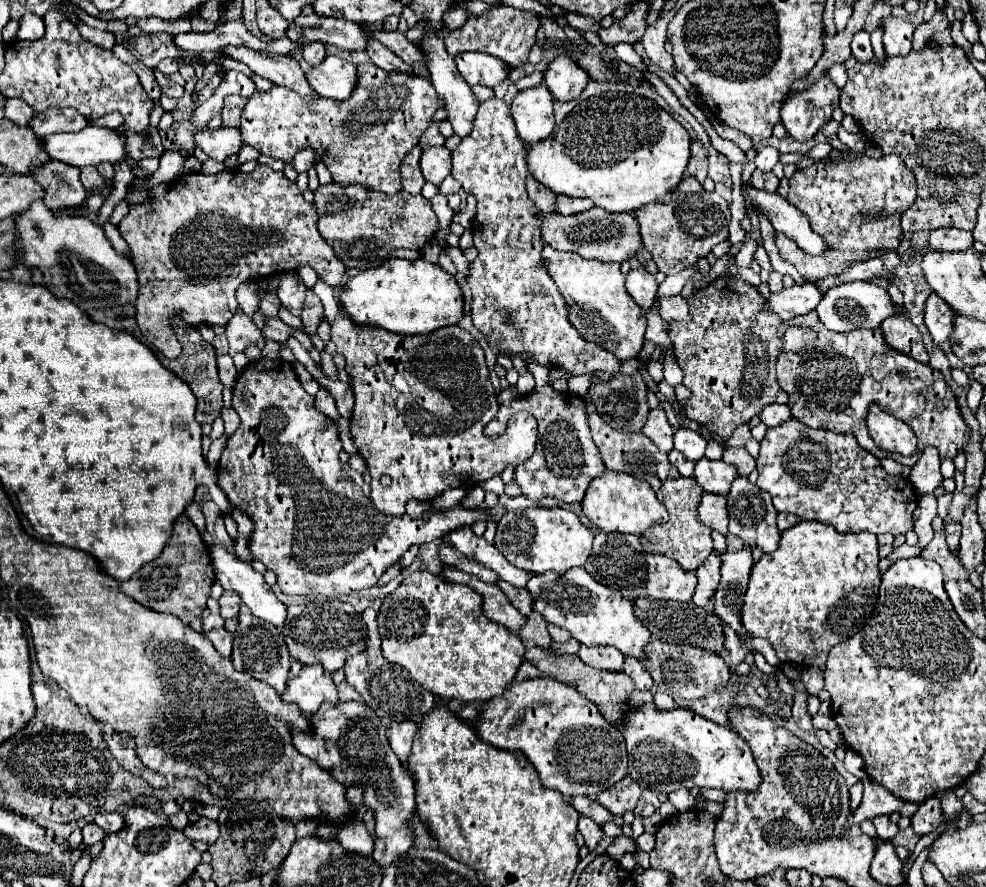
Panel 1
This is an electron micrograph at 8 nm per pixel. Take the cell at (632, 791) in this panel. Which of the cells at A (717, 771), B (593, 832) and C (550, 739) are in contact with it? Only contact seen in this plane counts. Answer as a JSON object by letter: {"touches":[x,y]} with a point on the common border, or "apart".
{"A":{"touches":[636,782]},"B":"apart","C":{"touches":[610,786]}}

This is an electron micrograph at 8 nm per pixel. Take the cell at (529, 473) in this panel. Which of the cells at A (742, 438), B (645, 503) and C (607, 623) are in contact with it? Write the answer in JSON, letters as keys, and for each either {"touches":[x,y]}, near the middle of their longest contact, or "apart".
{"A":"apart","B":{"touches":[589,483]},"C":"apart"}

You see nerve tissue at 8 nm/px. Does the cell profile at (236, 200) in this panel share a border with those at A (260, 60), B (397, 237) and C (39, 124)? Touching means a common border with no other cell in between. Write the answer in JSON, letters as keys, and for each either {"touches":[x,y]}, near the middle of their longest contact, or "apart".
{"A":"apart","B":{"touches":[325,239]},"C":"apart"}

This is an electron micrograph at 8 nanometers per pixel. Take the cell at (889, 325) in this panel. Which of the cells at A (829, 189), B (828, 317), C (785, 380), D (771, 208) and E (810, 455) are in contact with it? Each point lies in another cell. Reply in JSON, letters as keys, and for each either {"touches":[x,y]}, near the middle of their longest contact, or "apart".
{"A":"apart","B":{"touches":[888,317]},"C":{"touches":[898,350]},"D":"apart","E":"apart"}

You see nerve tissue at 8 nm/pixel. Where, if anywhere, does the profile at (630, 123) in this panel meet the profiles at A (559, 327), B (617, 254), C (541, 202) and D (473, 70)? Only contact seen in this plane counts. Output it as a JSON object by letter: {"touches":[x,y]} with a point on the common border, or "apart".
{"A":{"touches":[526,159]},"B":{"touches":[609,211]},"C":{"touches":[542,183]},"D":"apart"}

